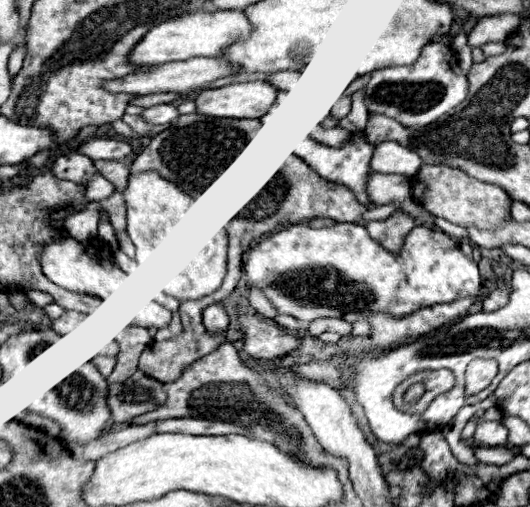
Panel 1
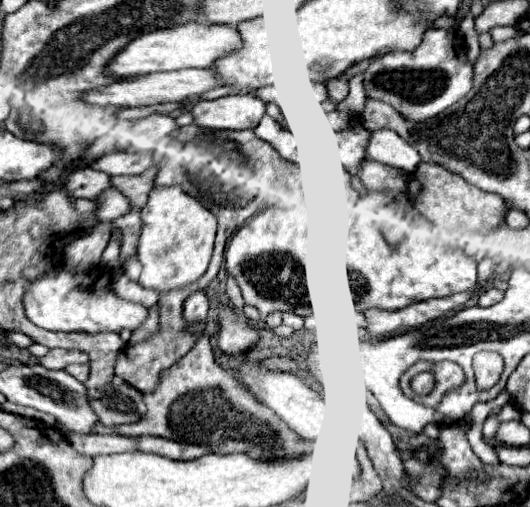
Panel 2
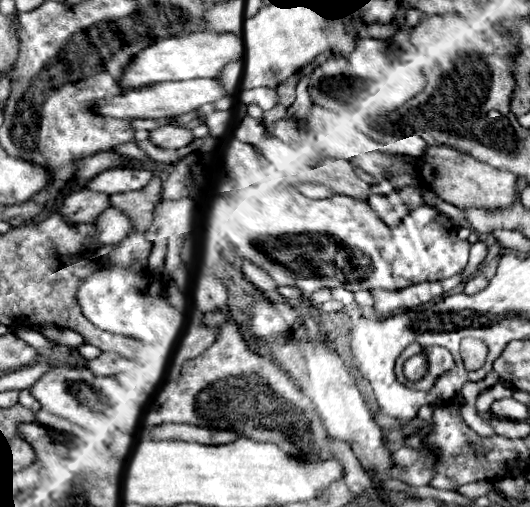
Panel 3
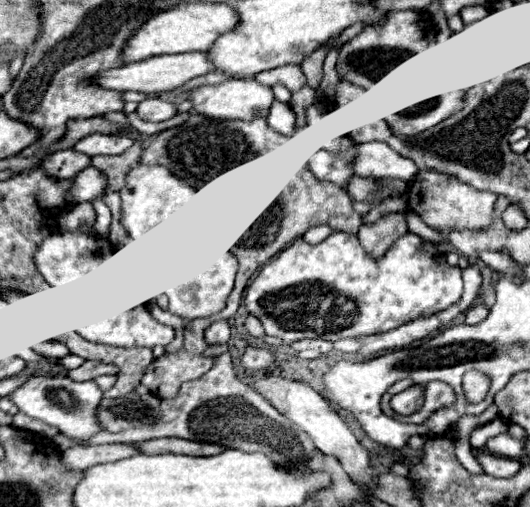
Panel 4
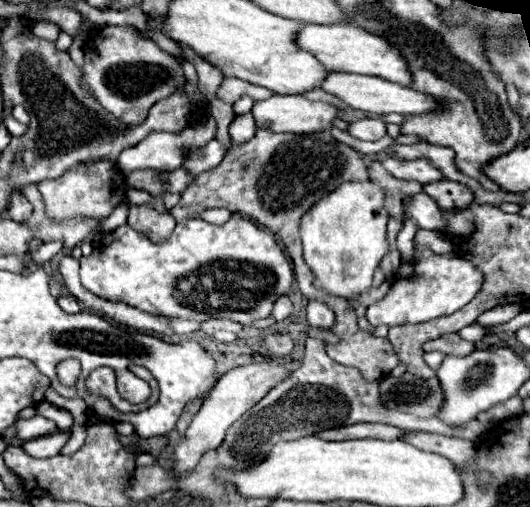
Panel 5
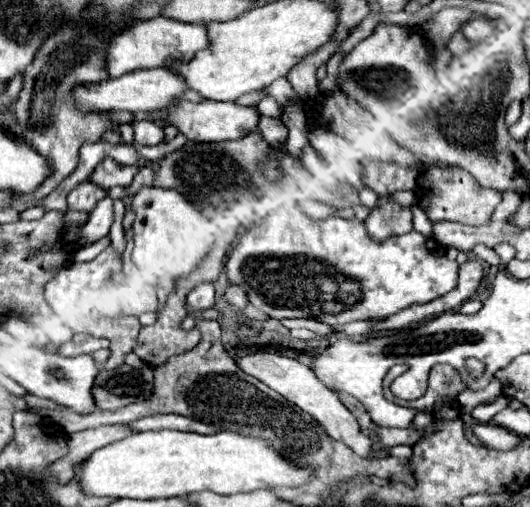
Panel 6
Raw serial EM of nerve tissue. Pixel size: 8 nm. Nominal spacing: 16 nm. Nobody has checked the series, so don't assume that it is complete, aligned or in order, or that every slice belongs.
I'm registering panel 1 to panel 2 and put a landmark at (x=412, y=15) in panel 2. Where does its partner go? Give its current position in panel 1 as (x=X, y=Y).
(x=410, y=29)

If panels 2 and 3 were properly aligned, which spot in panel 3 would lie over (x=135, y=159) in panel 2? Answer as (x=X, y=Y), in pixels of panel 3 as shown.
(x=135, y=175)

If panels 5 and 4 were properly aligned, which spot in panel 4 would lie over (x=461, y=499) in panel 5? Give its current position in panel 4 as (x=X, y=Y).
(x=73, y=506)

